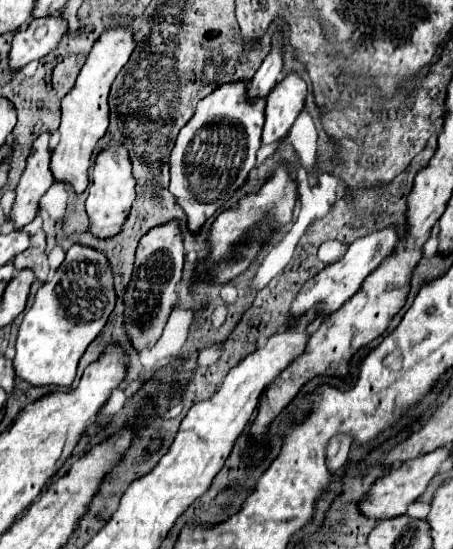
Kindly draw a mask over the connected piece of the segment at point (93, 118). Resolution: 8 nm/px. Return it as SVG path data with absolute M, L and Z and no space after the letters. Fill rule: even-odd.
M126 25L112 27L100 35L96 45L92 47L74 89L64 97L62 101L62 123L60 123L60 143L56 153L52 155L50 171L54 175L56 183L66 183L74 189L76 195L82 195L88 187L88 169L90 169L90 157L98 145L98 141L104 137L108 129L108 93L110 85L116 79L116 75L122 71L122 67L128 63L132 51L136 49L134 31Z

